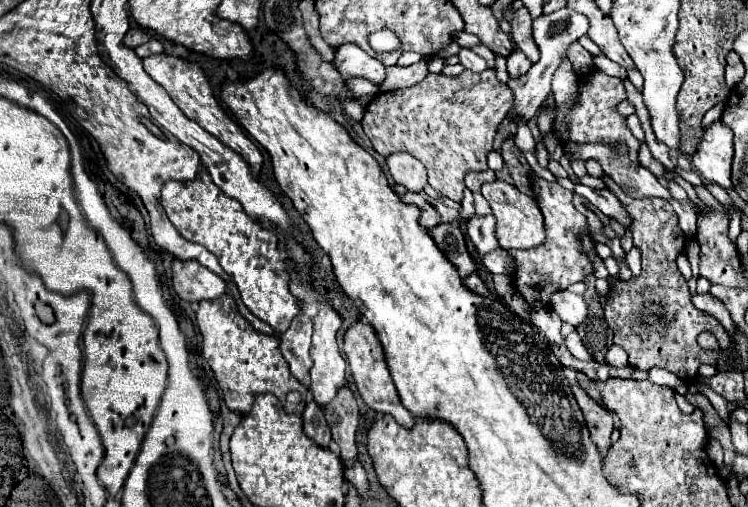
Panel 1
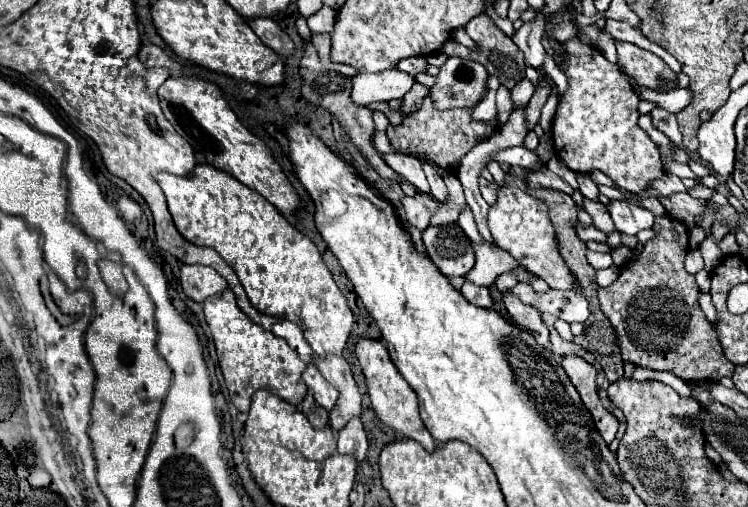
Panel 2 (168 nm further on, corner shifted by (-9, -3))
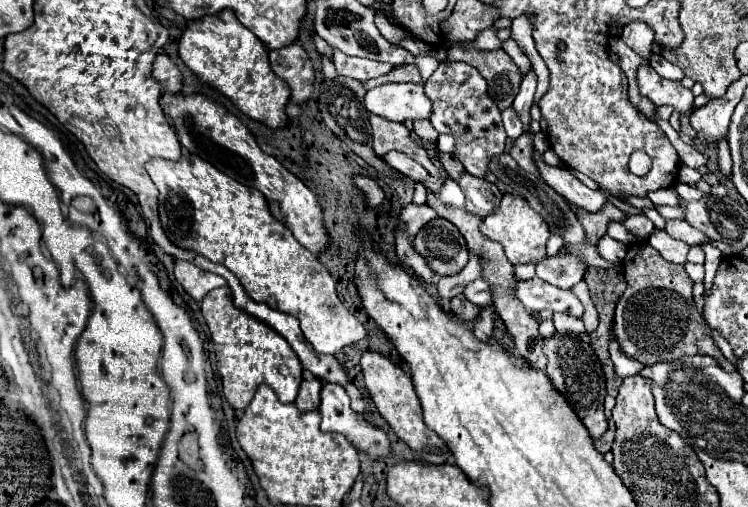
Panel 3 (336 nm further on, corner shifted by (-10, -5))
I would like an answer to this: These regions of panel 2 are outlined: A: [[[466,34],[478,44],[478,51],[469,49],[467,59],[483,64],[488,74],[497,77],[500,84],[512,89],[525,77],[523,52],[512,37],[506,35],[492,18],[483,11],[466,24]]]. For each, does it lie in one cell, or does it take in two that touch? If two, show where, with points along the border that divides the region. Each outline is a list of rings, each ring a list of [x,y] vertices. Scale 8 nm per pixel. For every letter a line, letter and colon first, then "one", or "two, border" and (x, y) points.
A: one

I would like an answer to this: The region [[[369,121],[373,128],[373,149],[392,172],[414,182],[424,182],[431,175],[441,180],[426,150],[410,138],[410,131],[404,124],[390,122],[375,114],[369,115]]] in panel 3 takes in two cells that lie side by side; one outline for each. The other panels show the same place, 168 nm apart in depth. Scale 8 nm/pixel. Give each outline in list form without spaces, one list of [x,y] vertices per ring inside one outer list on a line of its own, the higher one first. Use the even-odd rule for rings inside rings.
[[[375,114],[369,115],[369,121],[373,128],[373,149],[379,158],[383,159],[387,152],[403,152],[420,165],[425,165],[432,177],[441,180],[426,150],[410,138],[410,131],[404,124],[390,122]]]
[[[391,151],[383,156],[383,160],[391,167],[392,172],[411,178],[414,182],[424,182],[431,176],[425,165],[420,165],[403,152]]]

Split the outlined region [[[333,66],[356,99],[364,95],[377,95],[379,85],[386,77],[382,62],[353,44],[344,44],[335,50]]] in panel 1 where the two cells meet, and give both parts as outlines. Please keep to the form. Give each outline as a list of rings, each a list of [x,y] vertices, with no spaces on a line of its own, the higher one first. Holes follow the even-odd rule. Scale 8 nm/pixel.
[[[344,44],[335,50],[333,66],[343,80],[356,77],[366,79],[373,85],[379,86],[382,85],[386,77],[382,62],[353,44]]]
[[[349,78],[344,80],[346,83],[346,87],[354,93],[356,99],[364,96],[364,95],[377,95],[380,92],[380,88],[377,85],[373,85],[371,81],[362,78]]]

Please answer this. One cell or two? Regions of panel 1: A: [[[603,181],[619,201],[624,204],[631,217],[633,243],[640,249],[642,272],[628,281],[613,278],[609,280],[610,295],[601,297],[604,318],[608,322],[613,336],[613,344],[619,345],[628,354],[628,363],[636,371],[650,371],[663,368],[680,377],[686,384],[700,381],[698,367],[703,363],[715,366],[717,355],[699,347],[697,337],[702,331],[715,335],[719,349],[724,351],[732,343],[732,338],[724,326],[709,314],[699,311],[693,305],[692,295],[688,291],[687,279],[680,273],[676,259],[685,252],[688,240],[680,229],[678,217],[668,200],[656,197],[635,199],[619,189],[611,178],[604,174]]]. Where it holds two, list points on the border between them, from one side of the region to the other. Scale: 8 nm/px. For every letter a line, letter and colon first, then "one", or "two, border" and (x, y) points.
A: one

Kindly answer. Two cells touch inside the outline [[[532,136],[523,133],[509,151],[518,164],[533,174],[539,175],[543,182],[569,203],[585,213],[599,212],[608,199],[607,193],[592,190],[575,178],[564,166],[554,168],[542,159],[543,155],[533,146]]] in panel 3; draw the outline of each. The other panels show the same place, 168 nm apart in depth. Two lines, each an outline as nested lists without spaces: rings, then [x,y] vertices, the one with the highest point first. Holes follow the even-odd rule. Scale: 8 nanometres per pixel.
[[[527,133],[521,134],[518,140],[513,142],[513,146],[509,153],[510,156],[512,156],[512,158],[514,158],[514,160],[516,160],[516,162],[518,162],[518,164],[523,168],[523,170],[538,175],[536,165],[532,159],[531,145],[533,145],[533,140],[531,137],[532,136]]]
[[[531,145],[532,159],[543,182],[569,203],[585,213],[599,212],[608,199],[607,193],[592,190],[575,178],[564,166],[554,168],[542,159],[543,155]]]

